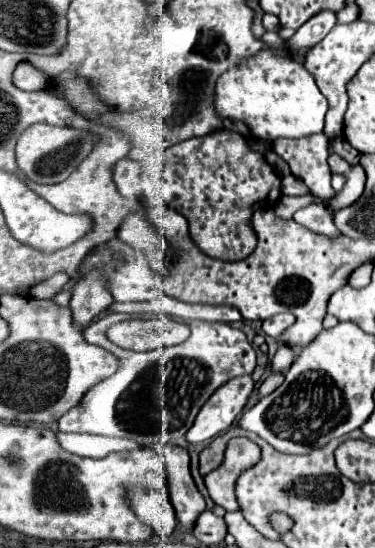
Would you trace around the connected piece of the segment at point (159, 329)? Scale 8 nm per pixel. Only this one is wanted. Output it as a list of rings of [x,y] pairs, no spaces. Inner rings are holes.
[[[156,316],[150,320],[124,320],[112,324],[106,332],[108,340],[124,350],[146,352],[162,346],[174,346],[188,338],[188,324],[168,316]]]

